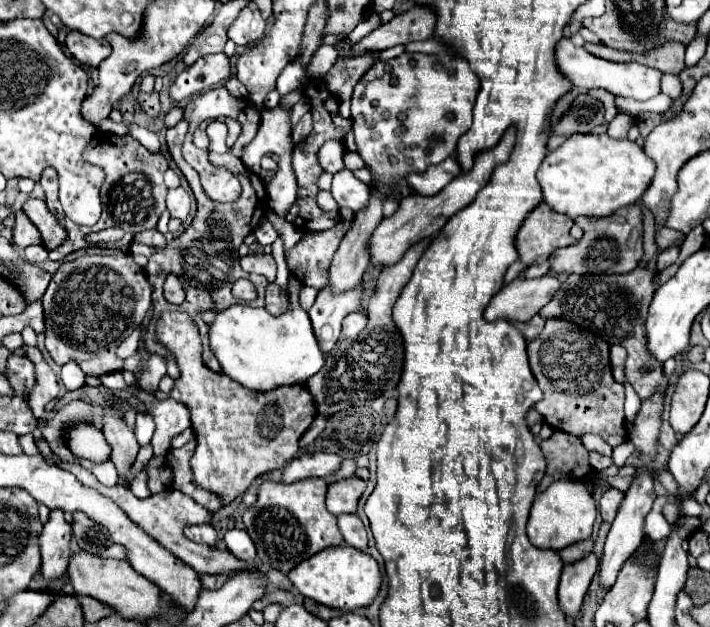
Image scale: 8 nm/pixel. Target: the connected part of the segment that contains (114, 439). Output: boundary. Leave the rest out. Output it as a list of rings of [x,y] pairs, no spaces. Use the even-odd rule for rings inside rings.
[[[109,401],[103,403],[103,435],[113,449],[111,459],[119,471],[119,477],[127,485],[127,473],[135,463],[139,443],[135,439],[133,429],[127,427],[123,417],[113,409],[113,405]]]

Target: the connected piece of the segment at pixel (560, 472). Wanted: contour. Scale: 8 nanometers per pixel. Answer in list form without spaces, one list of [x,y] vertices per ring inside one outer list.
[[[555,431],[553,437],[541,441],[543,455],[547,459],[547,471],[537,491],[545,491],[557,479],[583,479],[593,473],[589,465],[589,451],[579,437],[563,431]]]

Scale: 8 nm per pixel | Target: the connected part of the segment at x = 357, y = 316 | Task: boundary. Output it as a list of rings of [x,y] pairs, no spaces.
[[[349,313],[345,319],[343,319],[343,335],[349,337],[349,339],[355,339],[367,325],[367,317],[363,313]]]

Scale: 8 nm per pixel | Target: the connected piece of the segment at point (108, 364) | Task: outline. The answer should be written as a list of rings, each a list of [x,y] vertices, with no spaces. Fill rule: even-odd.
[[[119,251],[113,255],[83,255],[73,261],[61,263],[57,273],[53,275],[41,303],[45,315],[45,347],[57,365],[65,365],[67,361],[77,361],[85,375],[105,375],[113,371],[121,371],[123,361],[117,359],[115,351],[121,341],[125,341],[133,329],[143,321],[145,313],[151,307],[153,285],[147,279],[145,271],[131,259],[127,251]]]

